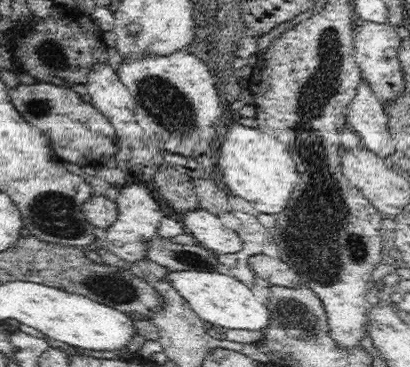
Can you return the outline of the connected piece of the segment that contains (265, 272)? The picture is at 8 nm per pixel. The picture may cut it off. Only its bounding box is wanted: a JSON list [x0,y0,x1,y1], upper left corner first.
[249,253,302,288]

